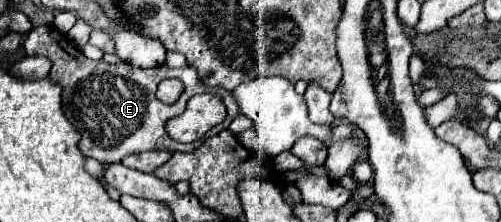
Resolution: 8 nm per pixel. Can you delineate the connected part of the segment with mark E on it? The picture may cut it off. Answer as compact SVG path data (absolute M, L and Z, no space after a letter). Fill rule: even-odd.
M37 26L33 28L25 42L23 42L25 54L29 56L45 56L51 60L51 72L55 84L61 84L63 88L63 104L65 104L65 116L67 120L81 132L79 148L85 156L93 156L101 164L113 164L119 162L127 154L145 152L145 150L169 150L169 152L193 152L201 146L201 140L193 144L181 144L165 132L165 122L177 114L181 114L185 102L199 92L213 92L223 98L227 106L227 118L215 128L215 132L229 128L235 116L239 116L237 104L229 90L225 88L209 88L201 82L197 76L197 70L193 66L183 68L167 68L165 64L159 68L137 68L125 62L107 64L103 60L89 60L63 32L59 32L53 26ZM163 78L181 78L185 84L183 94L175 104L165 104L157 100L157 84Z

